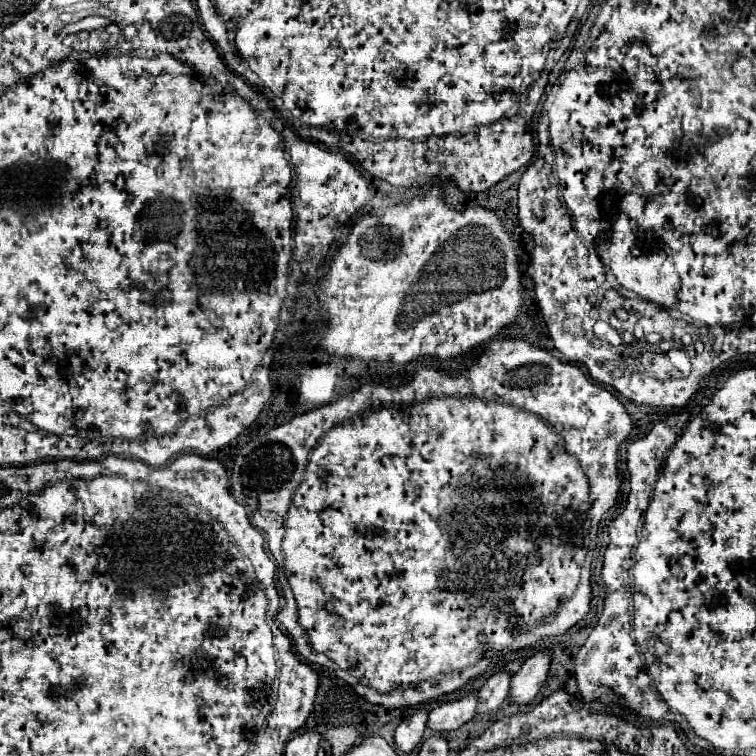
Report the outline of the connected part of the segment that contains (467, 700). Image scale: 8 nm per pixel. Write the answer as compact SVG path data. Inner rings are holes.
M467 695L459 701L443 703L429 713L427 729L435 731L435 733L459 729L463 723L467 723L475 717L475 705L477 705L477 695Z

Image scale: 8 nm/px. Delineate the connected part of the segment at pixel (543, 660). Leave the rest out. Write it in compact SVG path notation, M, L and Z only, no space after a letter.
M539 651L533 657L529 657L521 669L511 679L511 691L509 699L515 705L529 705L533 703L535 695L543 687L551 663L551 651Z

